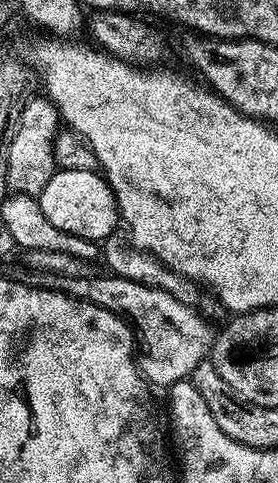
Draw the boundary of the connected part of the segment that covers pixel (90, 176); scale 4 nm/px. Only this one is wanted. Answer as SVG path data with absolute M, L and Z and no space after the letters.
M59 169L49 179L49 183L45 184L45 189L37 198L53 227L61 227L61 231L69 235L102 243L107 240L110 233L120 228L121 218L115 202L115 192L111 190L111 185L102 172Z

